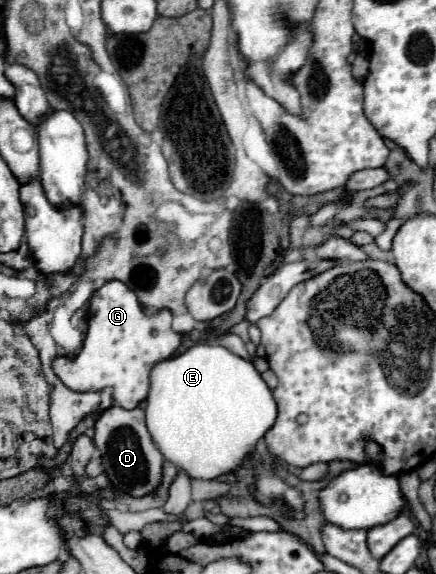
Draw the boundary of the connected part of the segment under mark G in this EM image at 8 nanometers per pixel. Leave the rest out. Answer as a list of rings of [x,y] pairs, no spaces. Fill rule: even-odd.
[[[122,281],[104,283],[90,299],[86,313],[88,331],[78,355],[56,357],[54,373],[72,391],[112,391],[116,405],[134,409],[148,395],[150,369],[180,347],[184,335],[172,329],[172,313],[168,309],[148,313],[134,291]]]

